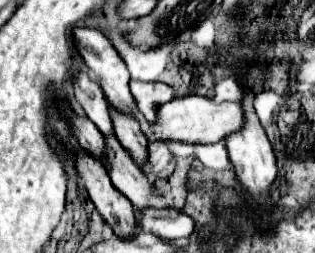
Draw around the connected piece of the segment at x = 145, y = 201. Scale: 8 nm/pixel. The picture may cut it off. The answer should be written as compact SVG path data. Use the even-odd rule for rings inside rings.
M113 134L105 136L105 162L113 186L131 200L133 208L149 208L149 198L155 194L155 188Z

